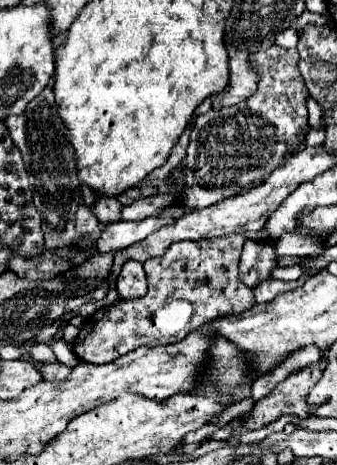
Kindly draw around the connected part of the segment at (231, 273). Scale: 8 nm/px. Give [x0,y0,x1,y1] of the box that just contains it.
[72,235,256,365]

